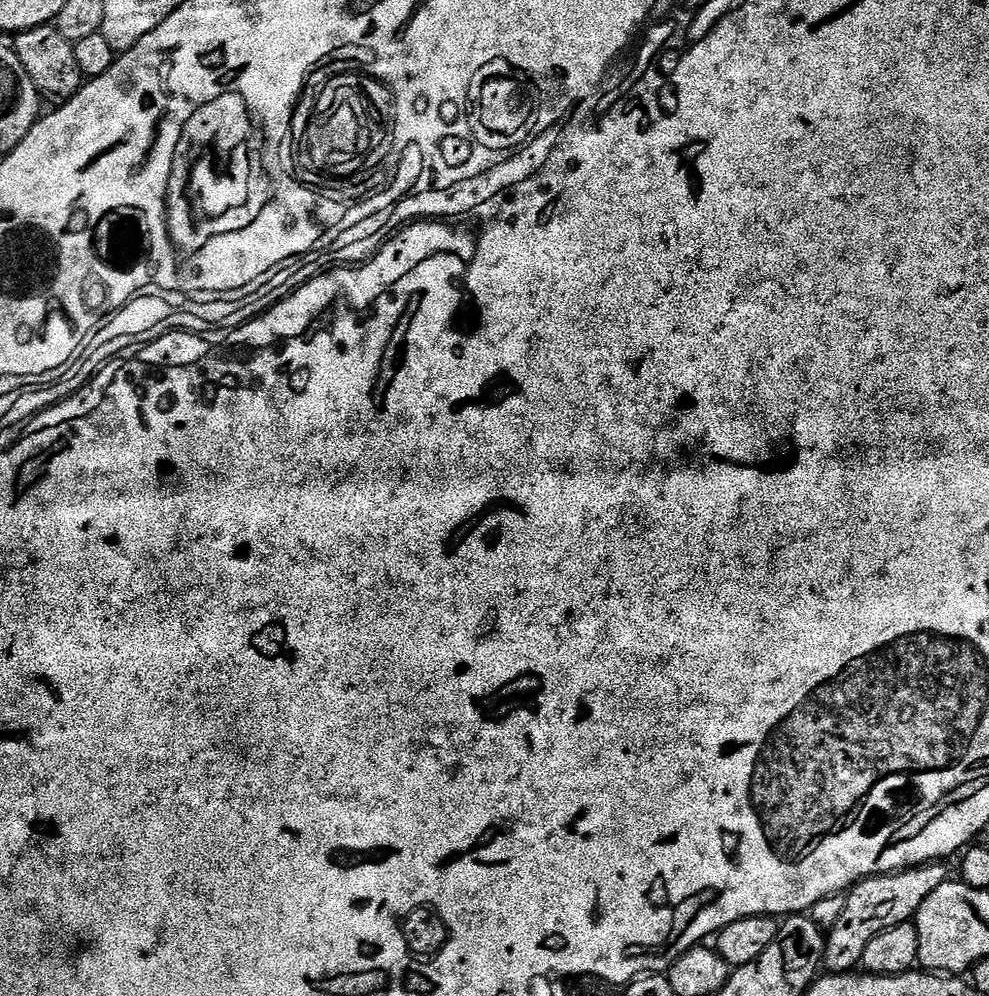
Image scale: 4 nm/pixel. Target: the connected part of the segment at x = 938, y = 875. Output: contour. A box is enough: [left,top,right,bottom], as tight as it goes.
[823,862,950,974]

